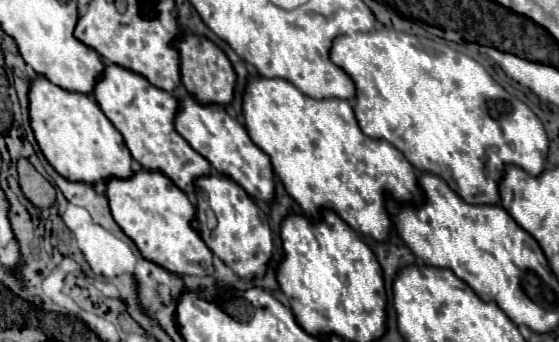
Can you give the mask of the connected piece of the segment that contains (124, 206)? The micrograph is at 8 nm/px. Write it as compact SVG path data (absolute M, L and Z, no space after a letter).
M137 169L127 179L111 177L107 179L107 199L109 209L123 233L137 245L145 259L163 265L171 273L187 273L205 277L211 275L213 255L191 227L195 207L189 197L163 173Z

